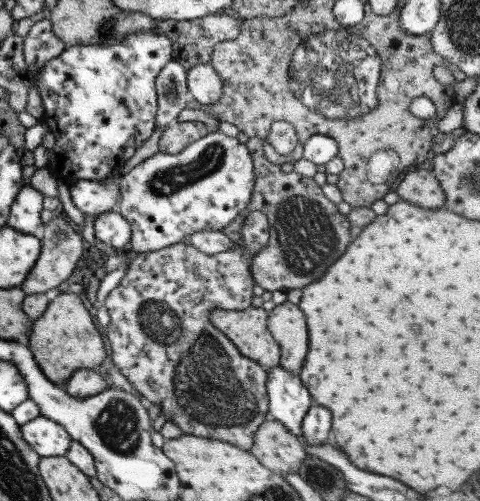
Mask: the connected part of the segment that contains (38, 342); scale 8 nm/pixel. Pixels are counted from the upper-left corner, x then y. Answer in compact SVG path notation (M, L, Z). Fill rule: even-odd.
M54 292L45 310L35 323L29 337L31 353L51 383L63 387L75 370L97 369L105 363L105 345L81 299L67 292Z

